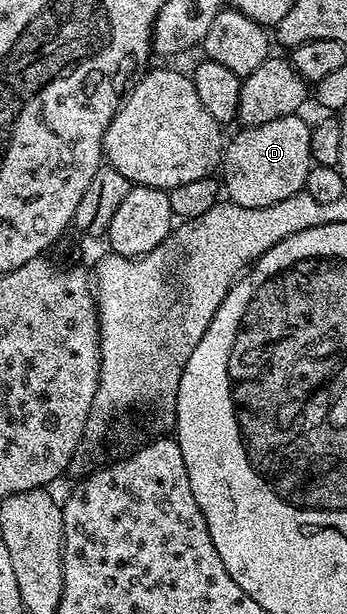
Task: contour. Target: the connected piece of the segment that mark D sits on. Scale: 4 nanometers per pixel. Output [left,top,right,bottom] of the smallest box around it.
[222,114,314,207]

